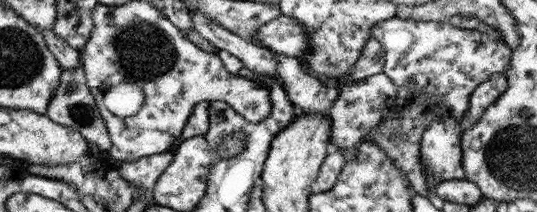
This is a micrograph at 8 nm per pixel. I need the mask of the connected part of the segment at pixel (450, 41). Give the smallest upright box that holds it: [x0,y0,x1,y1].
[366,16,512,196]

